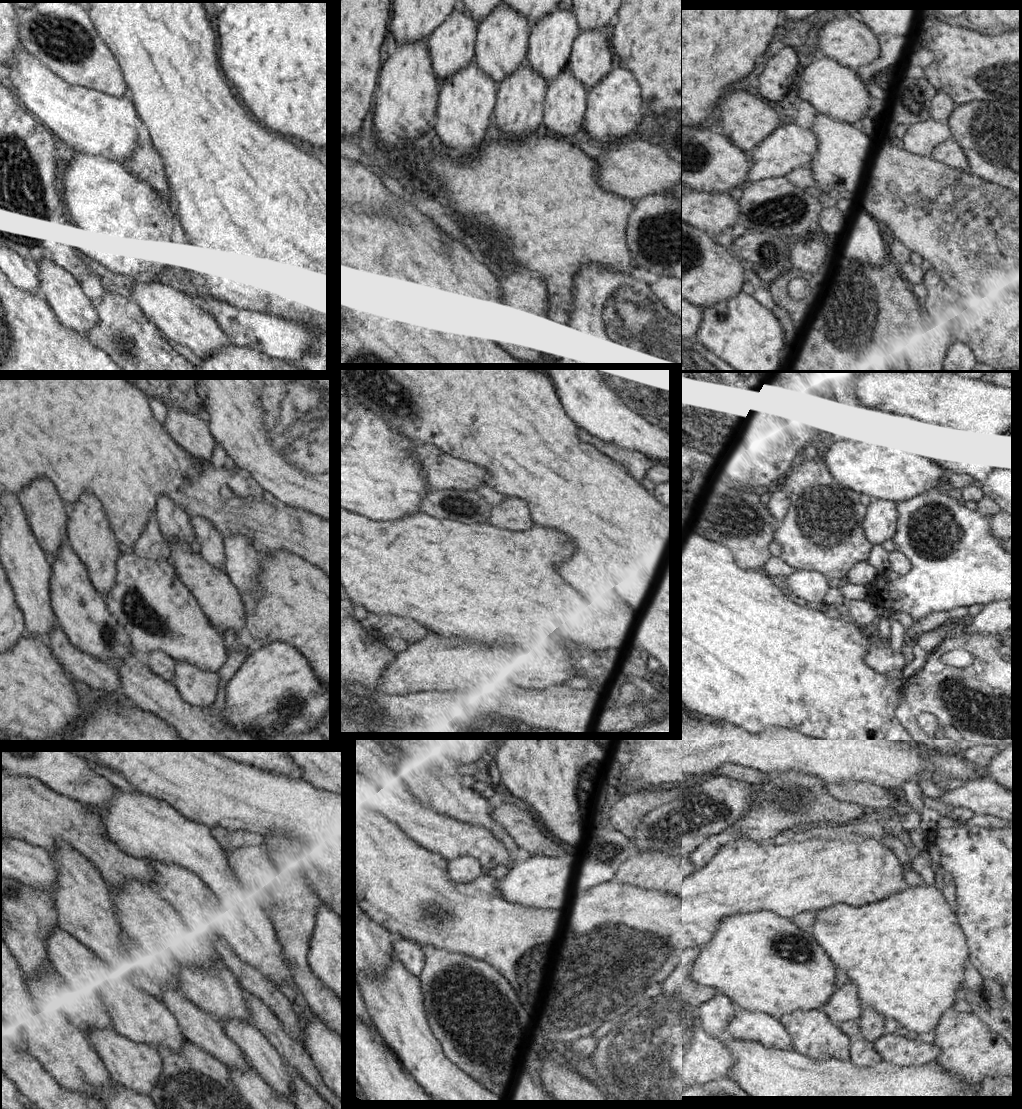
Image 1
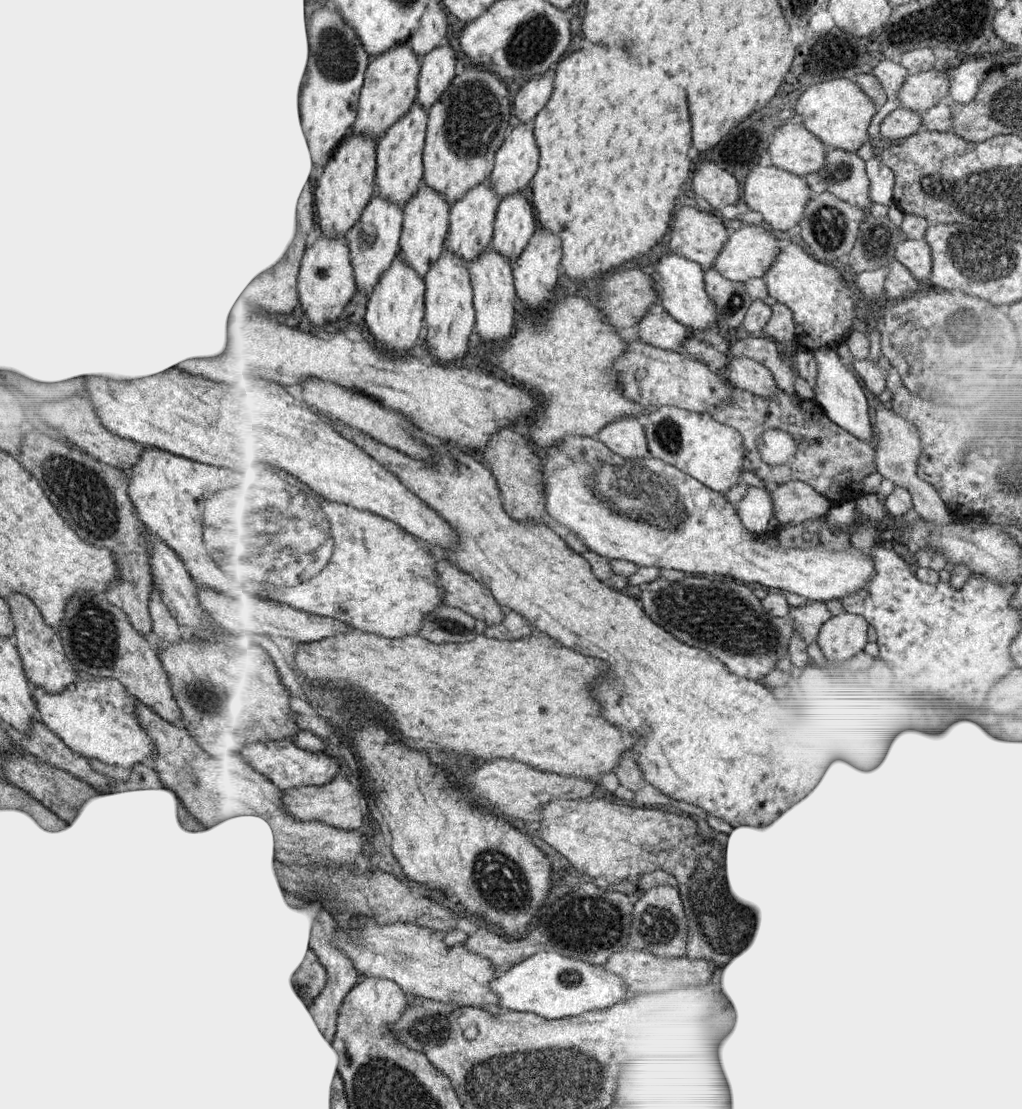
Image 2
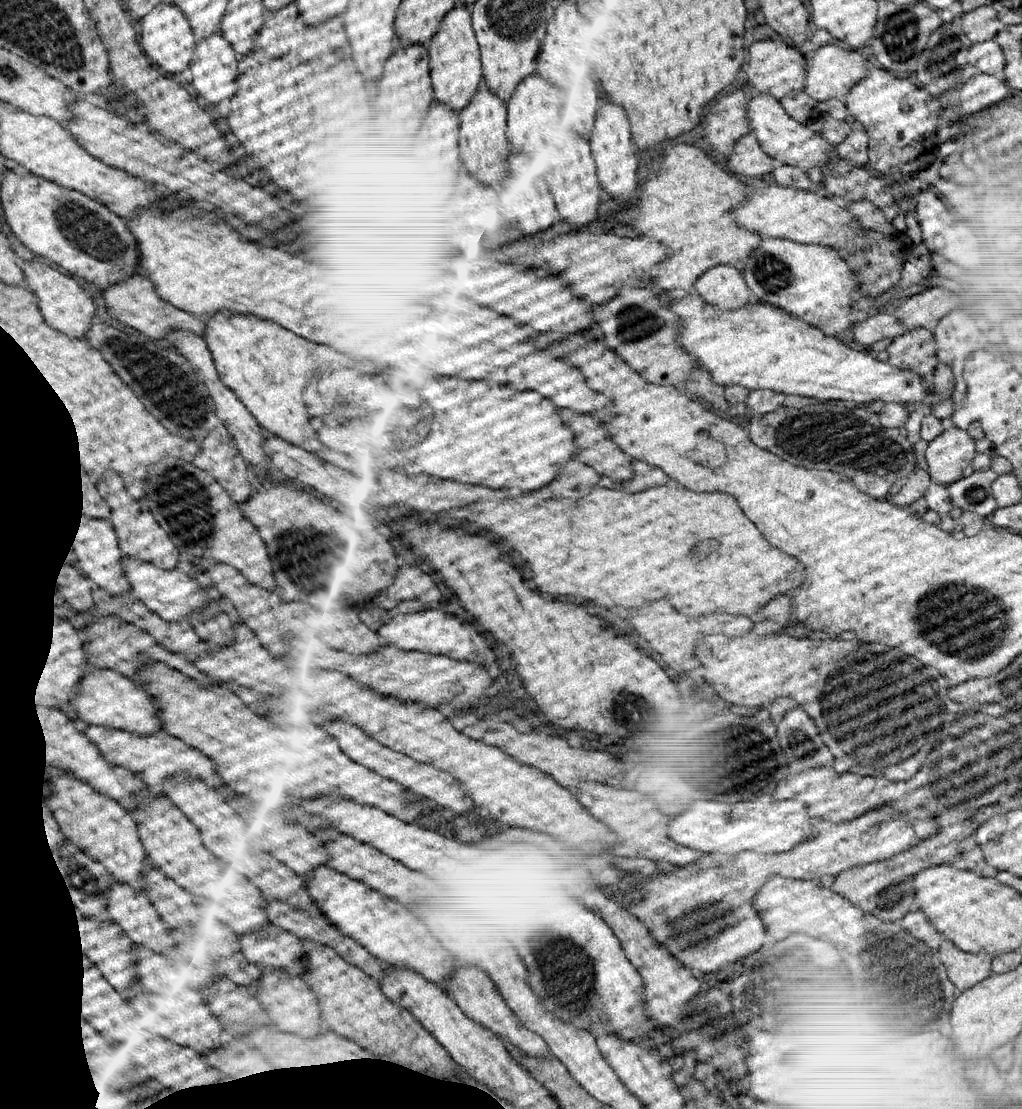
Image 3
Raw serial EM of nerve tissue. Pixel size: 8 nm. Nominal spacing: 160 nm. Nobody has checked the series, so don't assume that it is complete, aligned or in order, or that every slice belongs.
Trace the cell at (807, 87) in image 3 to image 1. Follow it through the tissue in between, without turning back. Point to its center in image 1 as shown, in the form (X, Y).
(789, 148)

